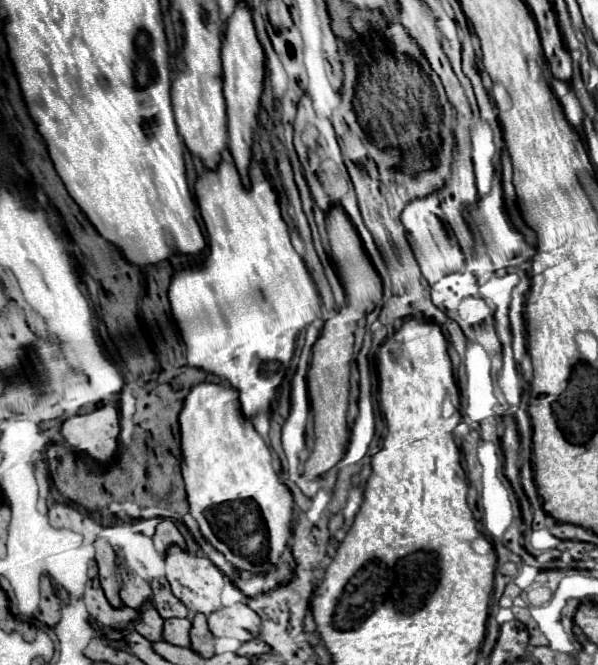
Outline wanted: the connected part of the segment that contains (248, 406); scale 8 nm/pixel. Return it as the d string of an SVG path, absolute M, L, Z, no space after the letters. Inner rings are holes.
M225 157L217 163L215 171L207 167L199 169L195 195L209 233L209 255L201 267L177 271L169 285L171 313L187 347L187 363L219 375L235 387L239 391L239 403L245 417L271 409L271 401L283 381L279 365L289 365L297 333L319 317L317 287L301 255L291 245L289 227L281 217L279 195L273 189L273 181L265 171L263 161L251 161L249 179L251 187L245 187L235 163Z

